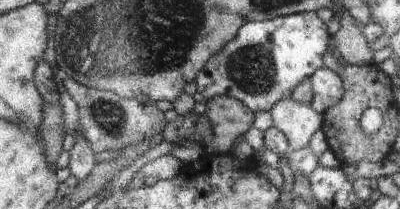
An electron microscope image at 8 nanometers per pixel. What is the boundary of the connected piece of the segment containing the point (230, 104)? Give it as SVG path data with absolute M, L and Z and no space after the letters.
M232 96L209 100L209 116L218 136L211 150L217 154L230 154L240 135L244 135L255 123L255 113Z

